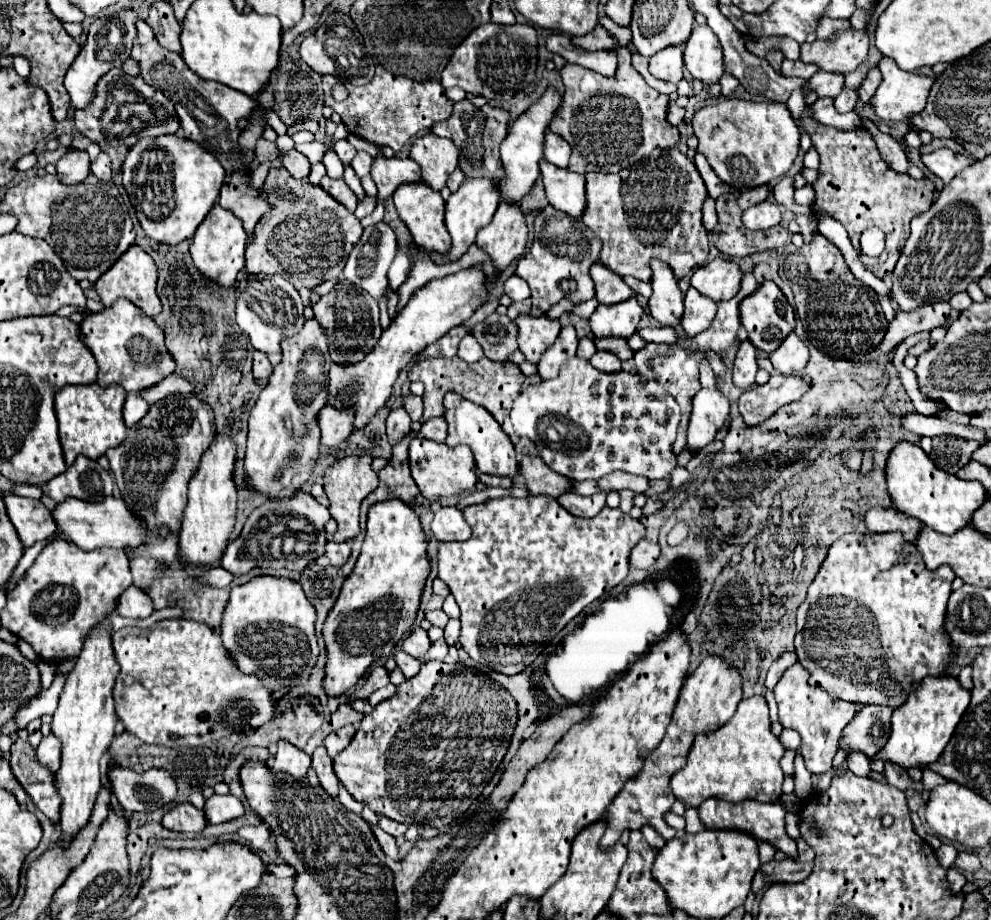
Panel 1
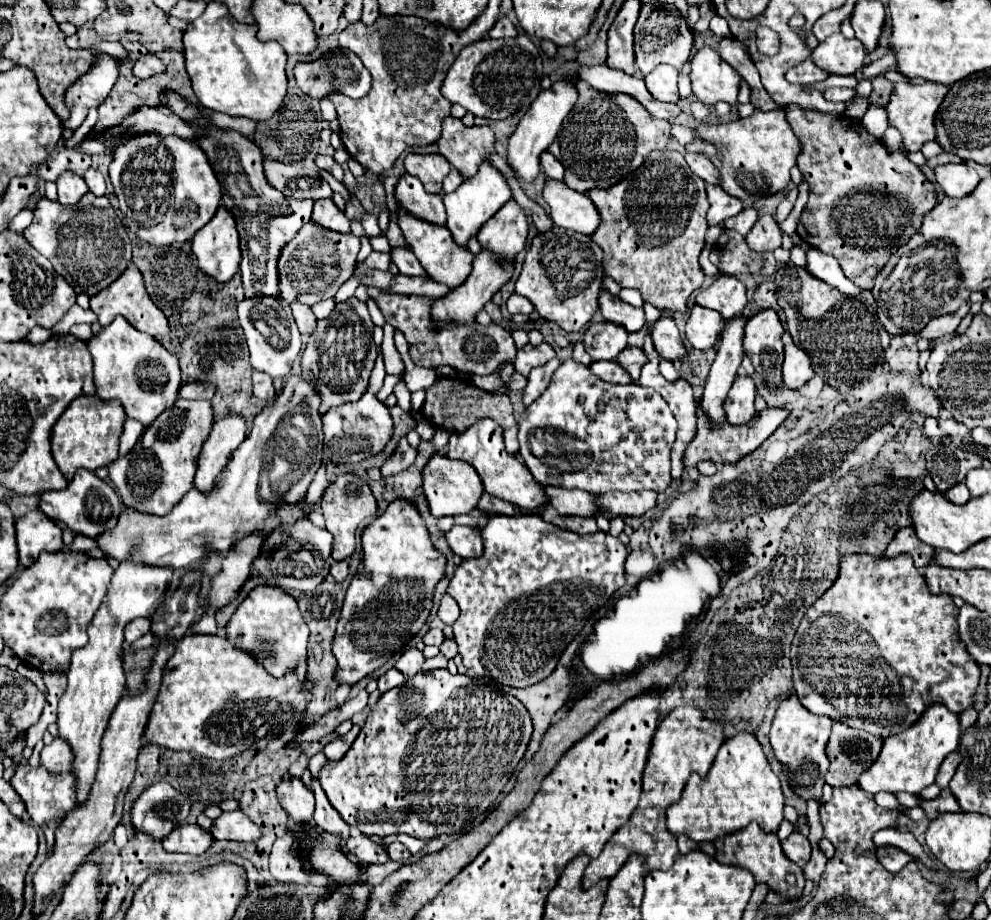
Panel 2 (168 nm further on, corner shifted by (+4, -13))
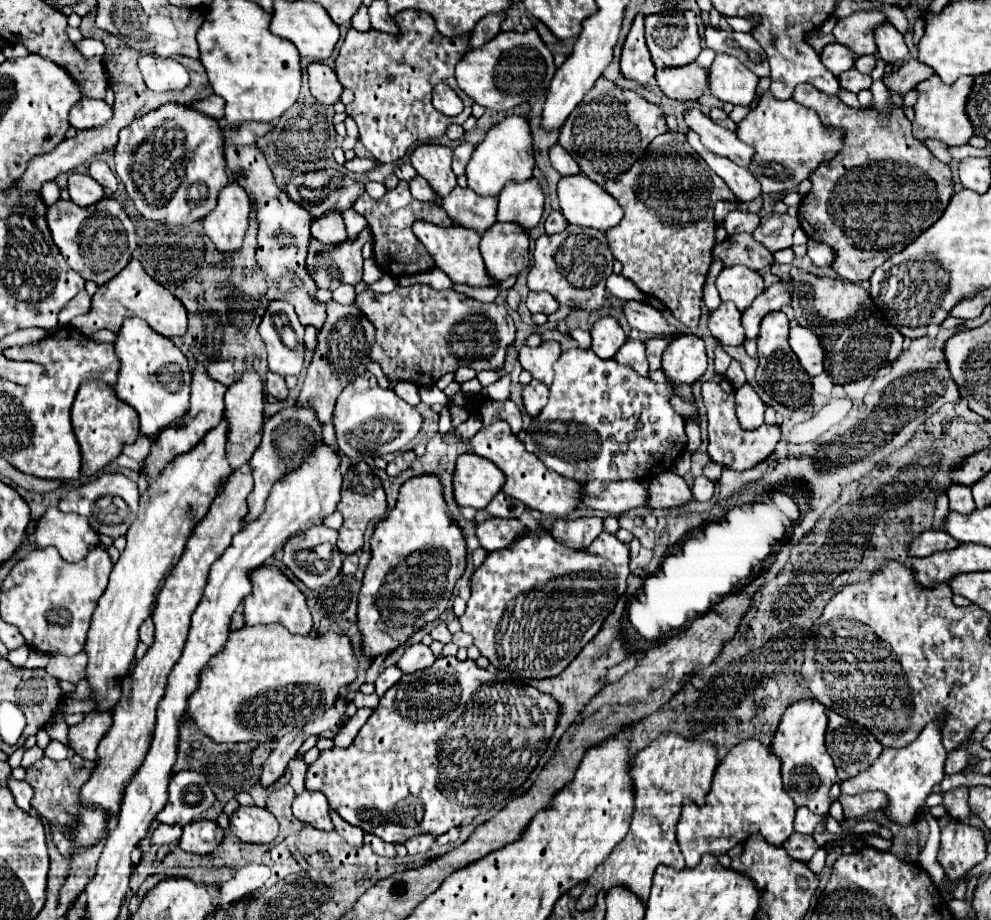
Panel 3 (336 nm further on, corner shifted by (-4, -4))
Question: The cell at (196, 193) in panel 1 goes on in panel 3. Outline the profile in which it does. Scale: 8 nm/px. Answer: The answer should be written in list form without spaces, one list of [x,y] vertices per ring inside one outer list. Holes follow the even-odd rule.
[[[164,104],[120,130],[114,148],[116,174],[146,220],[188,226],[216,208],[218,194],[228,184],[222,148],[222,132],[214,118],[180,104]]]

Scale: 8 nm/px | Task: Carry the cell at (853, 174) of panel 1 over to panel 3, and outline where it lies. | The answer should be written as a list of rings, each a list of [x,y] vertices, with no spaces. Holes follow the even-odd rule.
[[[810,84],[796,86],[792,100],[816,110],[826,128],[844,130],[844,148],[832,160],[822,162],[820,168],[816,168],[810,176],[812,190],[802,200],[798,210],[800,226],[808,238],[826,242],[830,248],[834,248],[834,270],[840,278],[848,282],[864,282],[872,276],[874,268],[884,264],[892,254],[902,252],[942,216],[954,186],[950,168],[912,136],[912,124],[898,106],[894,106],[890,114],[882,114],[878,110],[858,110],[846,106],[838,96],[828,96]]]

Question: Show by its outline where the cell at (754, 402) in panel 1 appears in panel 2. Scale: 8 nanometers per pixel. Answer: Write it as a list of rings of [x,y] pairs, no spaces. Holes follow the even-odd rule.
[[[698,407],[698,433],[694,437],[694,441],[688,445],[686,455],[684,455],[684,465],[696,465],[698,461],[712,461],[716,465],[724,465],[724,463],[738,463],[742,457],[746,457],[748,453],[756,451],[780,425],[782,421],[788,417],[786,409],[766,409],[758,415],[754,415],[754,419],[748,425],[730,425],[728,421],[724,423],[712,423],[704,409]]]

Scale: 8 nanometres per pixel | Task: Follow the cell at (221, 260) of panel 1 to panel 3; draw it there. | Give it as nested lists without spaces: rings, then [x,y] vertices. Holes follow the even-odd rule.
[[[228,184],[220,196],[218,206],[202,220],[204,234],[216,244],[222,254],[240,250],[250,214],[250,198],[238,184]]]

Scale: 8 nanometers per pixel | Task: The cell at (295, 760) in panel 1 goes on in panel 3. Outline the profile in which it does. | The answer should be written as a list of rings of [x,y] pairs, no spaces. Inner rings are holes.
[[[304,790],[294,798],[292,812],[298,820],[312,824],[320,830],[332,830],[332,820],[328,816],[328,800],[322,792],[308,792]]]

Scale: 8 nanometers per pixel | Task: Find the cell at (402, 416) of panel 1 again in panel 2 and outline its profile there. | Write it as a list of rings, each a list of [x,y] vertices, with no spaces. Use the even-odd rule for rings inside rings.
[[[402,437],[400,443],[398,443],[396,453],[382,465],[382,469],[380,469],[380,471],[382,471],[382,477],[390,477],[390,475],[394,475],[394,473],[400,473],[400,471],[408,469],[414,459],[416,459],[416,449],[412,449],[412,447],[408,445],[406,437]]]

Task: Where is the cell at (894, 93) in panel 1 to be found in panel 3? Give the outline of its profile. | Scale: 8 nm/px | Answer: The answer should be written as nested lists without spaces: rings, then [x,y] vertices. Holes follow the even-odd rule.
[[[936,74],[916,86],[918,100],[914,104],[914,136],[922,138],[936,138],[948,146],[966,144],[966,140],[974,134],[972,126],[968,124],[968,116],[964,116],[964,100],[968,96],[968,88],[972,88],[972,76],[960,76],[954,84],[946,86]]]

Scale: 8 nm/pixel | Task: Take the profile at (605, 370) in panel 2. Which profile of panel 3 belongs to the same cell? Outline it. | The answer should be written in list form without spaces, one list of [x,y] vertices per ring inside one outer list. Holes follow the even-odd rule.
[[[628,340],[614,356],[614,360],[618,364],[630,366],[632,370],[636,370],[640,376],[648,376],[648,362],[646,362],[646,354],[644,354],[644,342],[642,340]]]

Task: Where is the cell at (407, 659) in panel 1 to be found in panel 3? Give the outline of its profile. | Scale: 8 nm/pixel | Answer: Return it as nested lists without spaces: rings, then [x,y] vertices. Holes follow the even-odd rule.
[[[388,666],[376,680],[376,694],[382,696],[388,688],[392,688],[402,678],[402,670],[398,666]]]

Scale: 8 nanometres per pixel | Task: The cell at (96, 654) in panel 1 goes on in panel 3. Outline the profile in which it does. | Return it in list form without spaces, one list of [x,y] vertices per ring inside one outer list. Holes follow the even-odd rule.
[[[220,422],[192,452],[186,452],[168,464],[140,498],[138,518],[128,528],[126,548],[122,550],[110,574],[108,588],[92,614],[92,624],[84,644],[84,652],[88,654],[86,680],[92,690],[90,700],[96,704],[94,714],[112,712],[116,708],[122,696],[122,682],[134,662],[138,628],[152,614],[156,596],[166,582],[166,574],[178,564],[194,524],[206,516],[212,500],[218,496],[220,480],[232,474],[224,452],[226,432],[226,422]]]

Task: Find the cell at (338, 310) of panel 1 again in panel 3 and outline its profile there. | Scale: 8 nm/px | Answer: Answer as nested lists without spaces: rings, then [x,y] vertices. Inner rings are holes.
[[[328,302],[326,322],[318,330],[318,346],[308,364],[308,372],[302,392],[298,396],[298,404],[310,404],[312,408],[316,408],[320,422],[330,424],[334,404],[340,392],[344,390],[344,386],[352,384],[358,376],[368,372],[368,364],[372,362],[370,350],[374,342],[376,342],[376,328],[362,312],[354,314],[354,306],[340,306],[336,302]]]

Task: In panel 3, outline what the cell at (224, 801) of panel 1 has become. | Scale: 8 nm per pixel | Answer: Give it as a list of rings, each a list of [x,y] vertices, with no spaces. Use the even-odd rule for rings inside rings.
[[[240,806],[230,816],[230,832],[236,834],[242,842],[266,844],[276,838],[278,822],[266,808]]]

